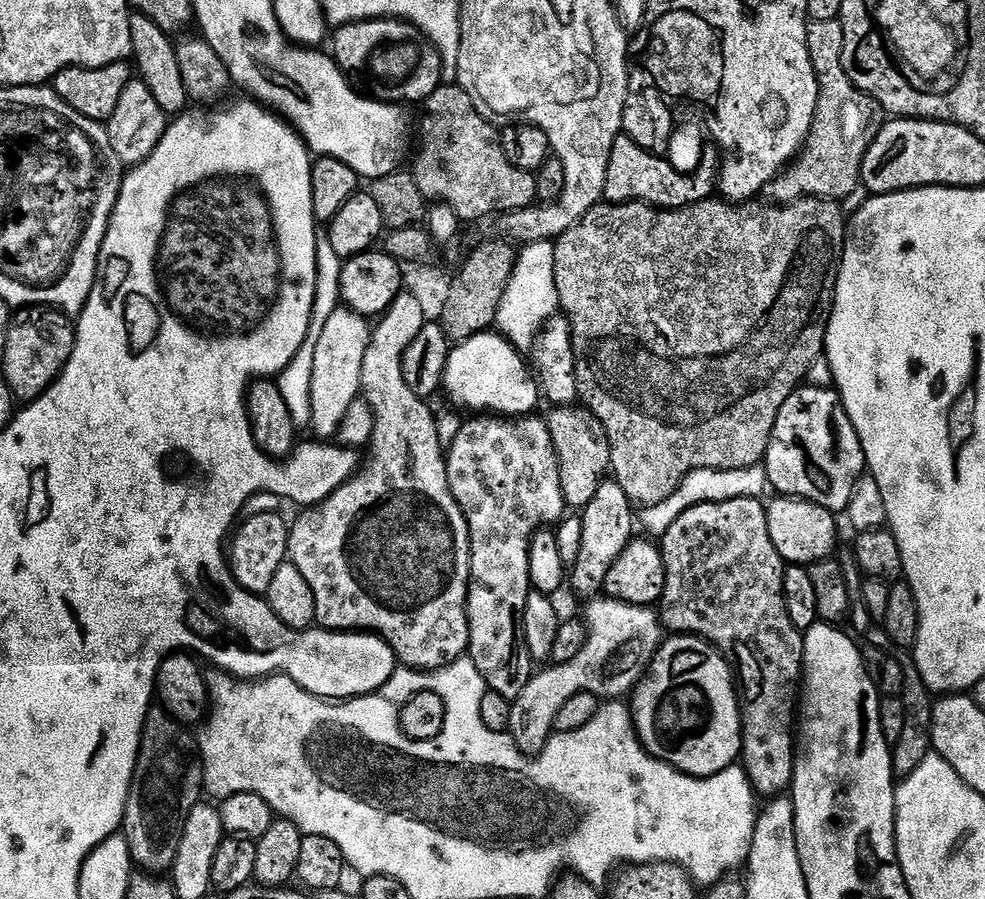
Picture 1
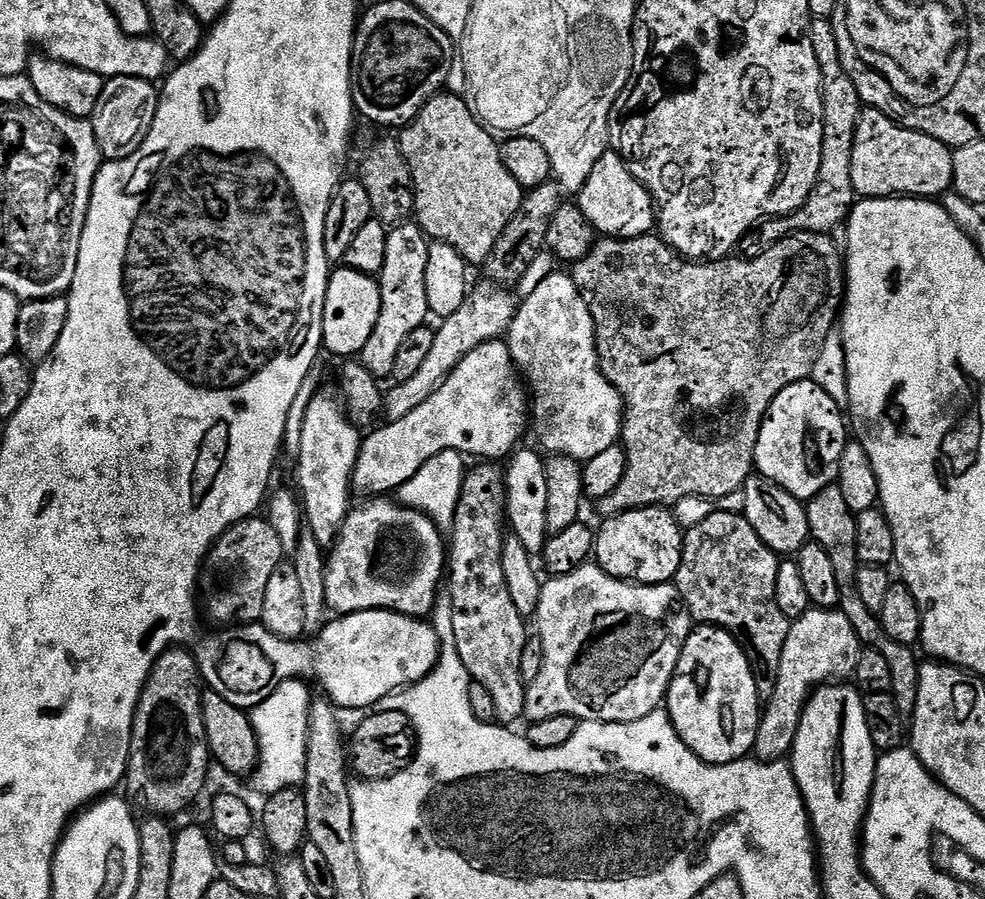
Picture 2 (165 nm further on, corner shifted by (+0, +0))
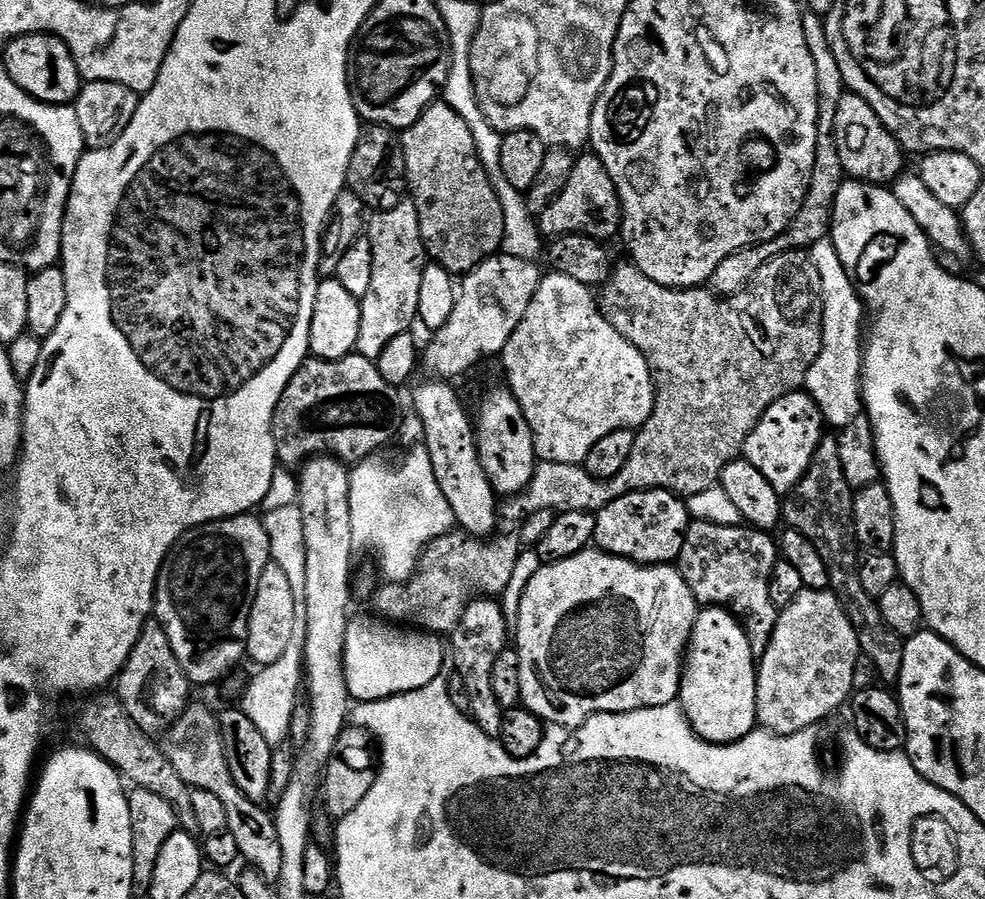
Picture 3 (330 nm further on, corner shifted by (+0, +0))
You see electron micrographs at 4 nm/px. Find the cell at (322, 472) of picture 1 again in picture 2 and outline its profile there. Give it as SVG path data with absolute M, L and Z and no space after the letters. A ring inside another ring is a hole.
M500 338L487 341L466 354L420 406L411 410L404 418L373 427L363 437L360 453L356 458L356 468L352 471L352 488L355 491L369 492L367 495L372 498L395 493L406 481L414 478L418 470L422 470L427 460L440 452L459 452L469 457L480 456L476 458L504 455L507 457L521 443L520 435L529 424L530 400L518 379L507 343Z

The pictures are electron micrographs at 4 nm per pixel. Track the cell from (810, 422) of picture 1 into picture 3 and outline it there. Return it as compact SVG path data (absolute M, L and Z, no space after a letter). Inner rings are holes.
M807 391L788 392L760 415L750 438L746 438L742 456L764 475L766 482L770 482L776 492L787 494L806 474L825 432L826 425L820 407Z

